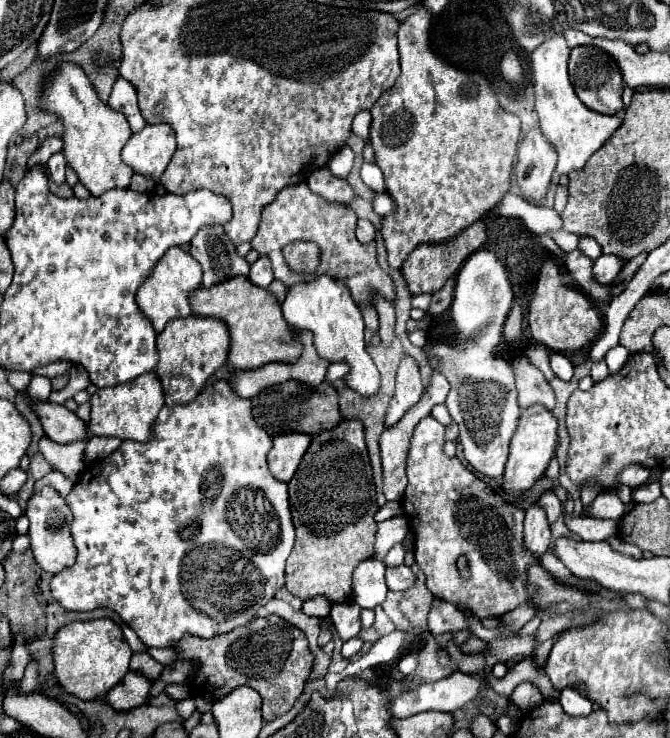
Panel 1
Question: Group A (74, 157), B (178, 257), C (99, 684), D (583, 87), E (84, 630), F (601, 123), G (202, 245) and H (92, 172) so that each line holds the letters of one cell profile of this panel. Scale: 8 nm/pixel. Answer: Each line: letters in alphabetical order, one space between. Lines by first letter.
A H
B
C E
D
F
G

